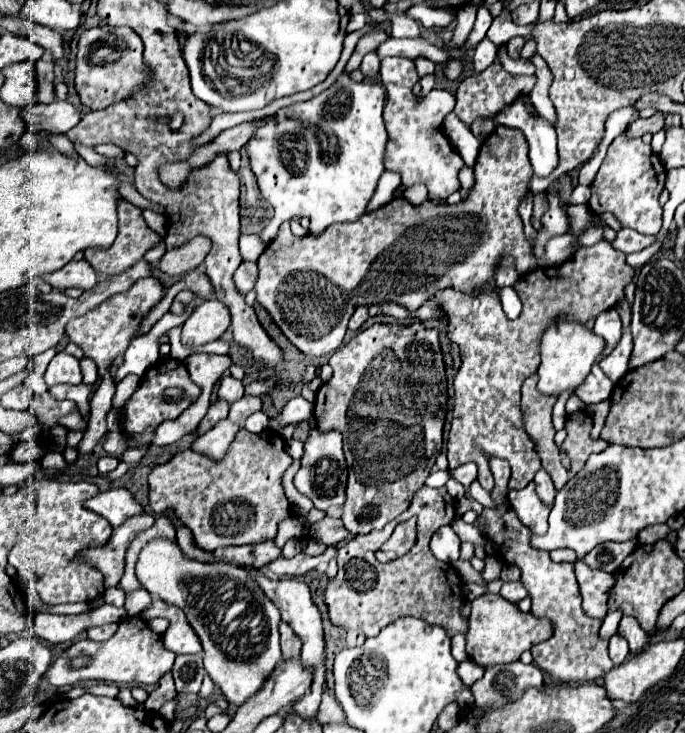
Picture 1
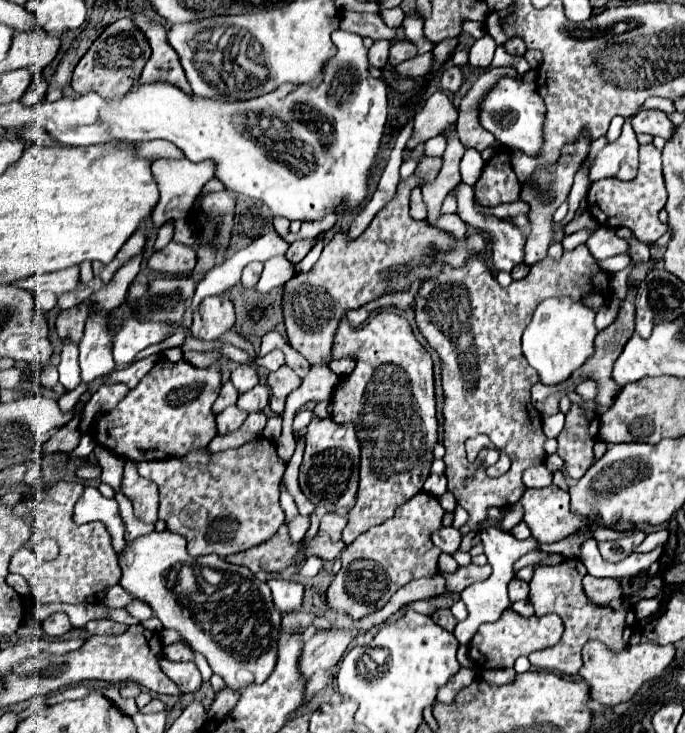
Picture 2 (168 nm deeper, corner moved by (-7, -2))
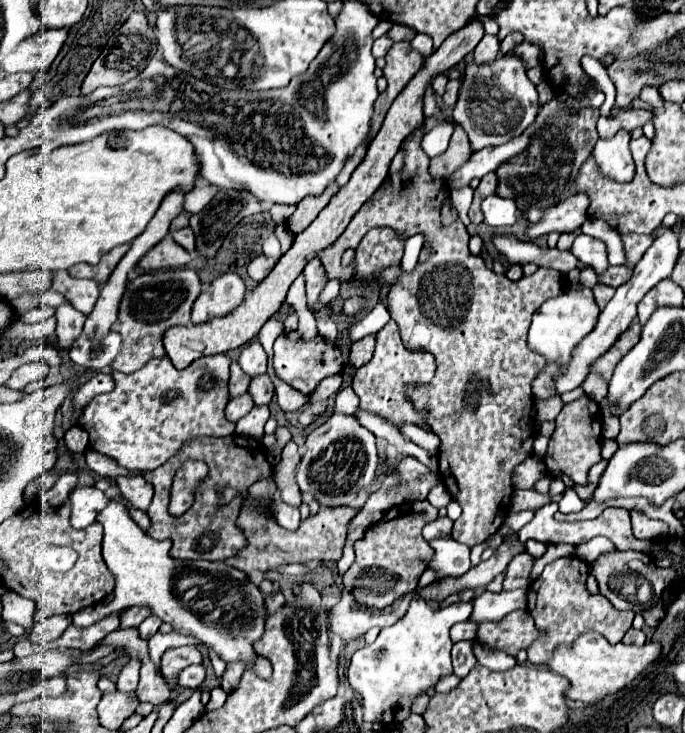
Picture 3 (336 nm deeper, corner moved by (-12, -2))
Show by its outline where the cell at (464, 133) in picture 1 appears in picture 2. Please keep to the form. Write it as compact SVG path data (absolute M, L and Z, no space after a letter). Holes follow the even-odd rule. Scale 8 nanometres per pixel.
M469 148L461 160L461 180L469 186L473 186L479 176L481 176L481 170L483 170L483 160L481 160L481 154L473 148Z

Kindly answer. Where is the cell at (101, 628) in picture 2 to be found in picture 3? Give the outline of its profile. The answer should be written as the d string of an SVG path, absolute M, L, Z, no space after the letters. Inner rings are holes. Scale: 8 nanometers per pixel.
M126 608L120 612L120 628L132 628L140 626L140 622L150 616L148 608Z

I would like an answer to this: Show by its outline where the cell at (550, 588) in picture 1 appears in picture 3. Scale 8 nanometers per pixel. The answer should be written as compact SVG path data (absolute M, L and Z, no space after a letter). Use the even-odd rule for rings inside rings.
M578 556L558 558L556 562L548 564L538 580L530 584L528 590L528 610L536 622L536 626L544 632L540 640L536 640L528 648L528 662L530 664L548 664L548 660L554 654L554 648L560 644L570 644L578 636L586 632L598 632L612 644L620 642L624 634L632 626L632 612L620 612L616 610L606 596L598 594L592 596L586 590L586 580L590 574L590 565Z

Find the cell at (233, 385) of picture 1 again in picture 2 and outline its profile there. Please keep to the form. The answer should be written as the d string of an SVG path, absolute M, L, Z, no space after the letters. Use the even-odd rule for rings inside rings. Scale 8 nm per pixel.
M241 364L231 372L231 382L239 392L247 392L255 384L259 384L259 374L251 364Z

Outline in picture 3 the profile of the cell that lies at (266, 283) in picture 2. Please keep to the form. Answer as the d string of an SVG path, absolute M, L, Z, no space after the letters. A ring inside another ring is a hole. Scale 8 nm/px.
M274 234L264 242L264 254L266 254L266 256L270 256L270 258L274 258L274 260L278 260L278 258L282 256L280 242L278 242L278 238L276 238Z

